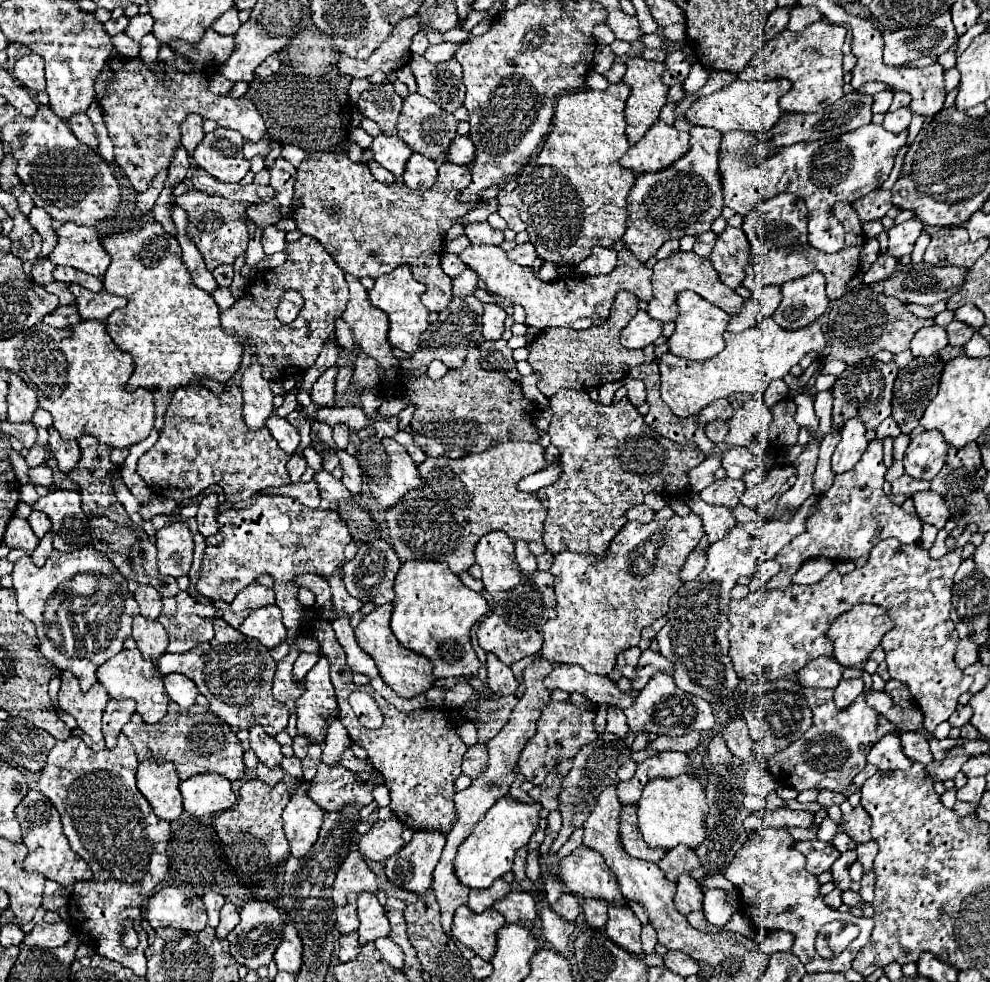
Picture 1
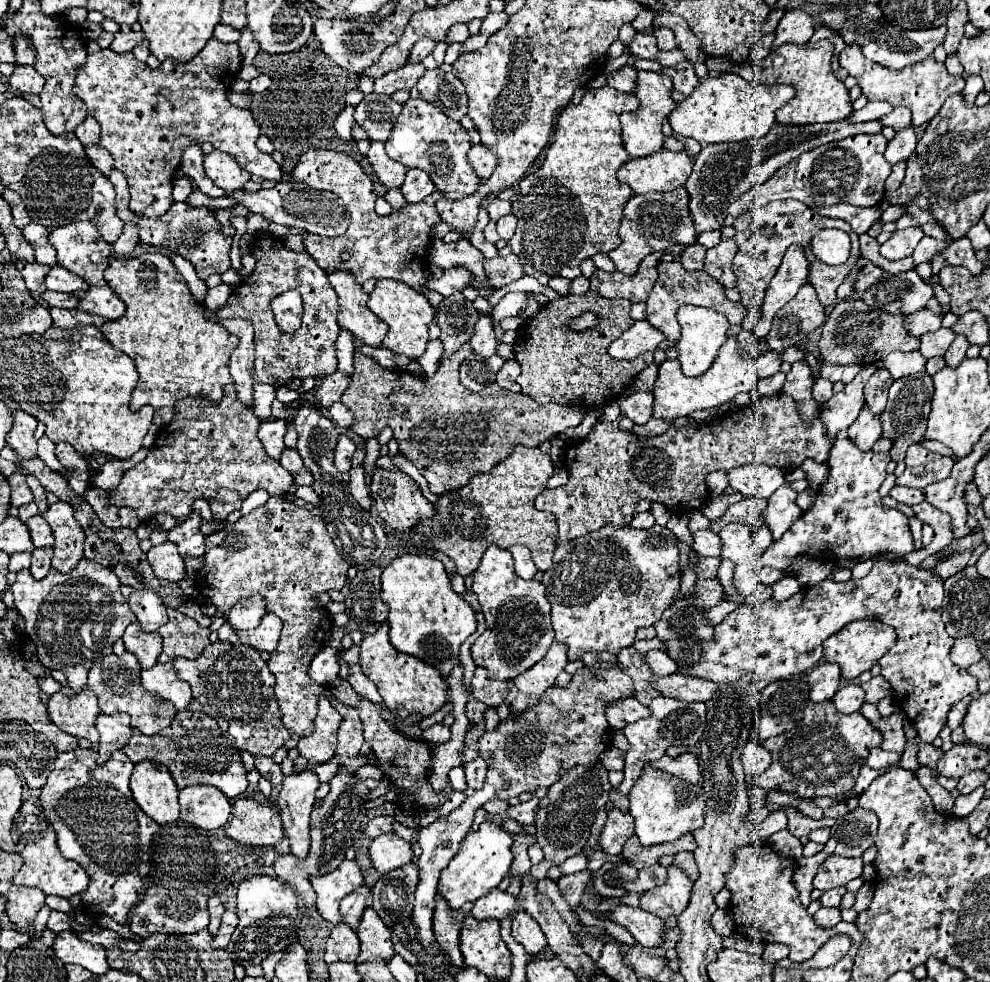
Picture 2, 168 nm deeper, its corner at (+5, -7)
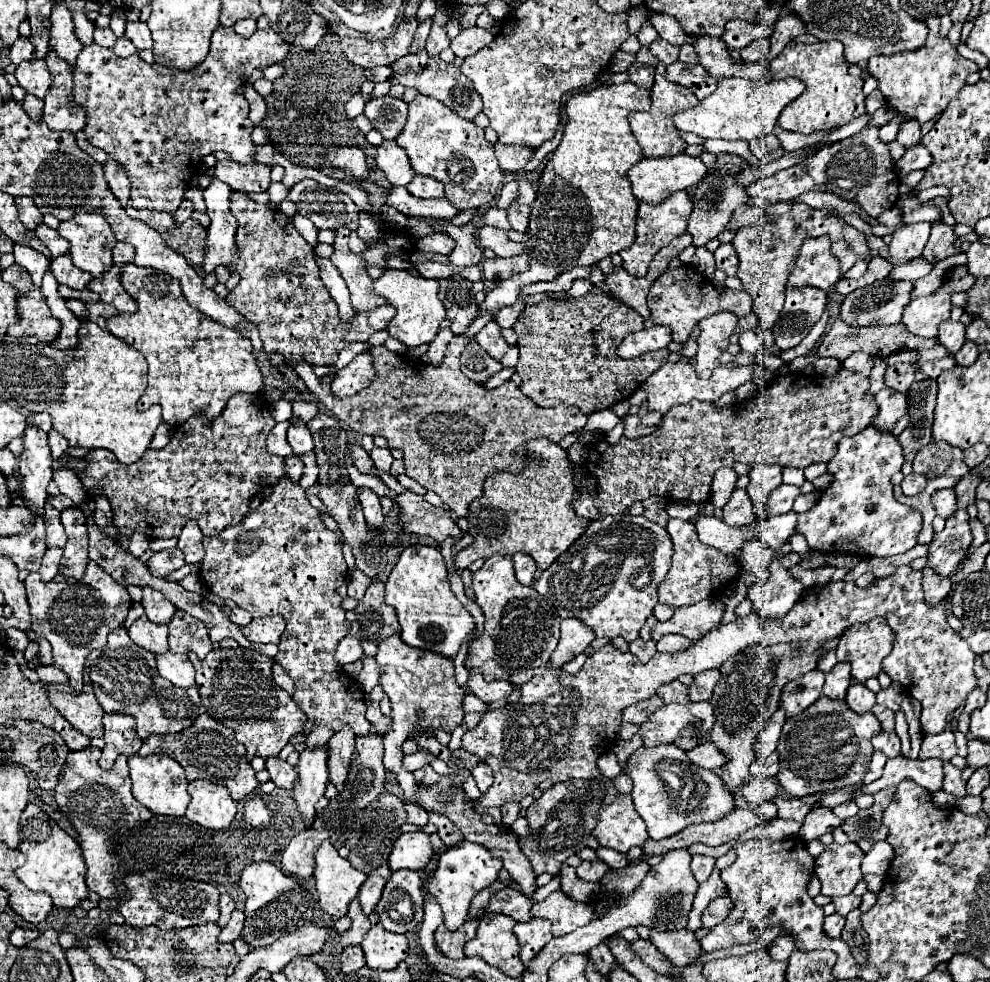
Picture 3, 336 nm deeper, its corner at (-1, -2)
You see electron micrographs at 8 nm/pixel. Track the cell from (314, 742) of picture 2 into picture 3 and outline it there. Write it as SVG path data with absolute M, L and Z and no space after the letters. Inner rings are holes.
M347 724L341 730L337 730L331 736L329 744L327 744L329 778L337 786L339 792L341 792L343 782L347 778L347 770L349 770L349 760L351 760L353 748L355 748L355 734L353 734L353 730Z

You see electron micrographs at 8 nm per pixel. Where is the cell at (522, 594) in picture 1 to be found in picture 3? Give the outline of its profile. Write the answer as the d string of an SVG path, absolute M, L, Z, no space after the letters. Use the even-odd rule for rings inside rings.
M491 556L473 574L473 592L485 614L485 632L469 646L471 656L465 660L467 670L479 668L487 682L507 680L515 686L531 680L533 670L549 662L551 652L559 642L561 618L555 608L549 608L545 598L533 588L523 586L515 578L511 556Z

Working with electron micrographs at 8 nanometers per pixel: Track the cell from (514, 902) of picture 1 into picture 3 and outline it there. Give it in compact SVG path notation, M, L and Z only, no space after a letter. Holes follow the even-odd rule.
M531 918L529 922L519 922L513 928L521 946L521 960L527 964L551 938L551 924L541 918Z

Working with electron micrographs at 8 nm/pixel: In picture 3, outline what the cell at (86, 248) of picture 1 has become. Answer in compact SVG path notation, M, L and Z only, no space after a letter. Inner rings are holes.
M77 214L61 222L57 232L69 240L69 254L77 268L89 272L93 278L103 278L103 274L111 270L111 250L117 240L101 214Z

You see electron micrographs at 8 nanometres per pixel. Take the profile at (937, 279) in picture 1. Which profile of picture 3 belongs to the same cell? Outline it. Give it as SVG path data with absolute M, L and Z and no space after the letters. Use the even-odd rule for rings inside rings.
M883 278L847 294L839 318L851 326L899 324L901 312L911 300L911 292L913 282Z

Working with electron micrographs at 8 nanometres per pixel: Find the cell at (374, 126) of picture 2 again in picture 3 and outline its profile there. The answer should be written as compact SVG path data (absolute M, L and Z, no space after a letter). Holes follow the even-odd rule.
M381 96L365 104L365 116L371 120L373 128L383 134L385 140L395 140L407 120L407 104L401 98Z

